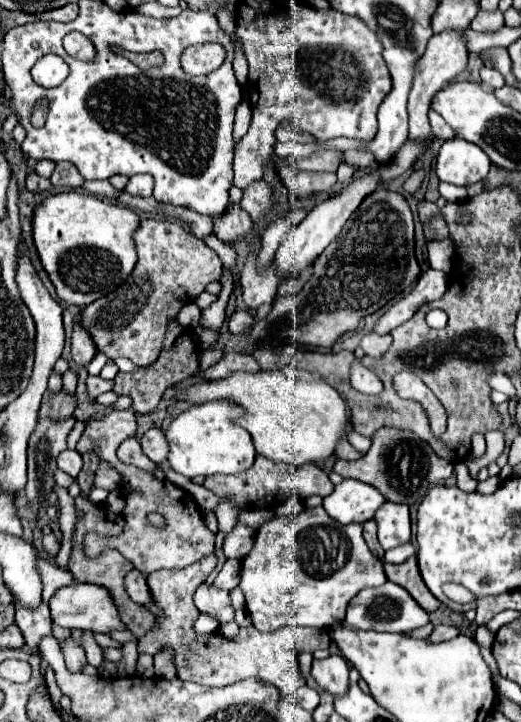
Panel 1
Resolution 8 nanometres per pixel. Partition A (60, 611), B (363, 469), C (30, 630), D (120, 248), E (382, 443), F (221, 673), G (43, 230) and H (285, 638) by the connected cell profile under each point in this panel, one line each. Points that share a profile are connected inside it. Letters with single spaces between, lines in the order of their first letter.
A
B E
C
D G
F H

